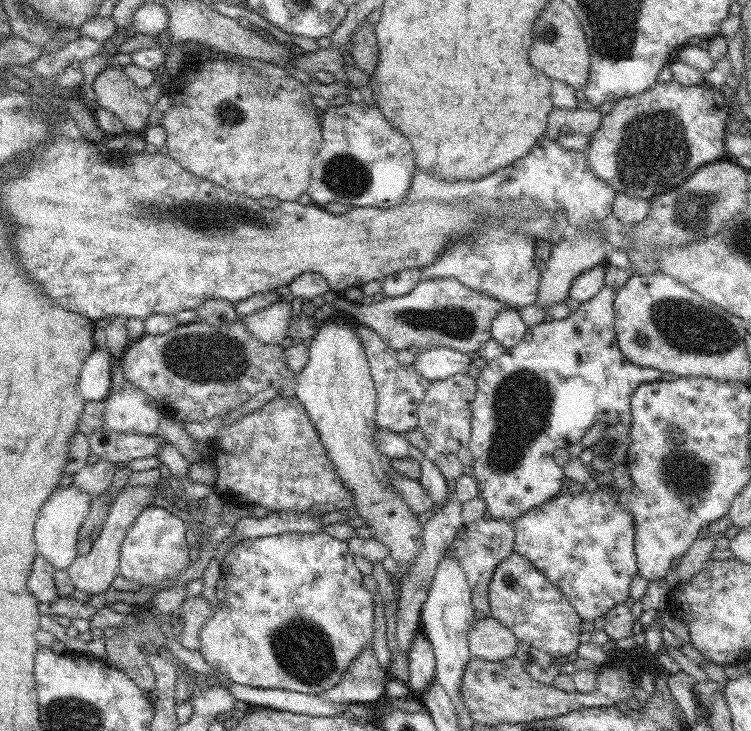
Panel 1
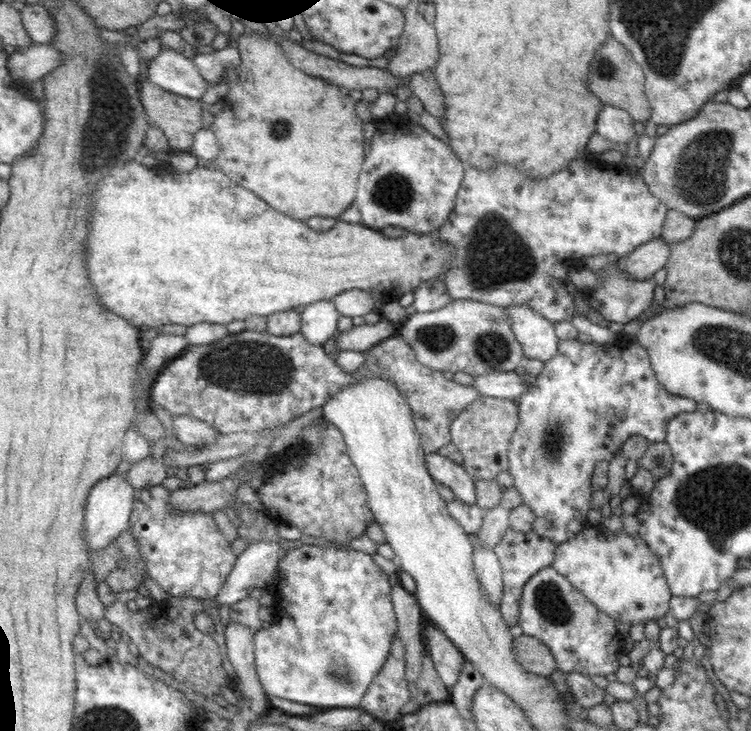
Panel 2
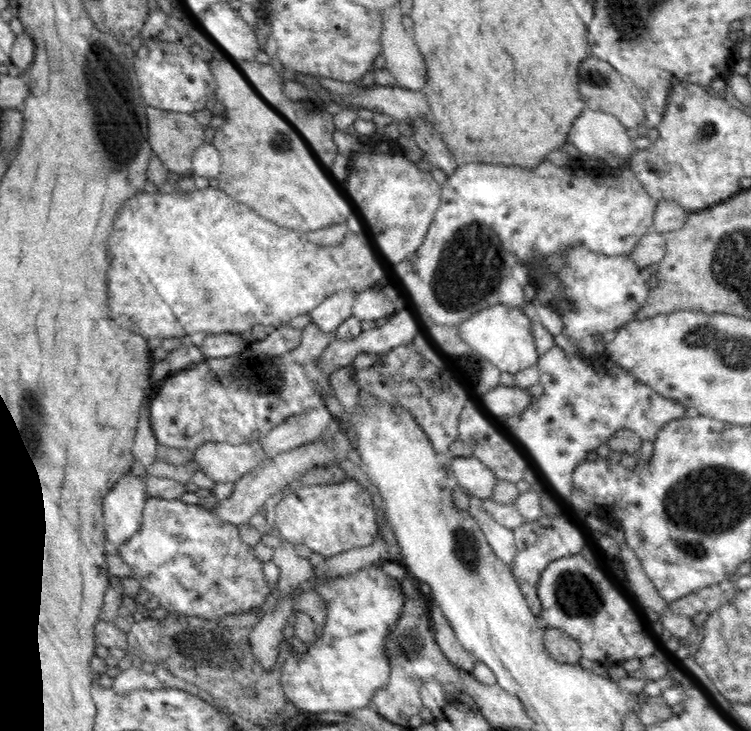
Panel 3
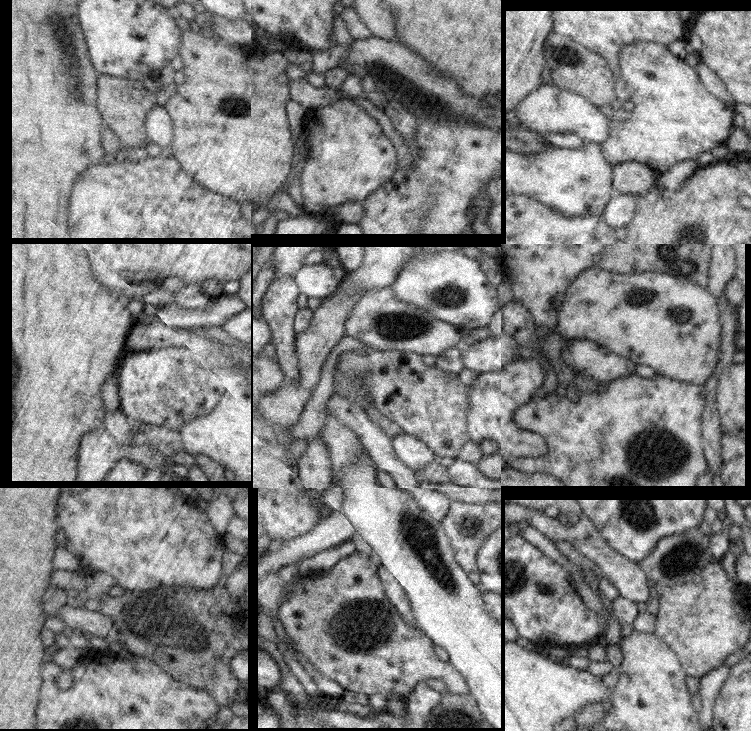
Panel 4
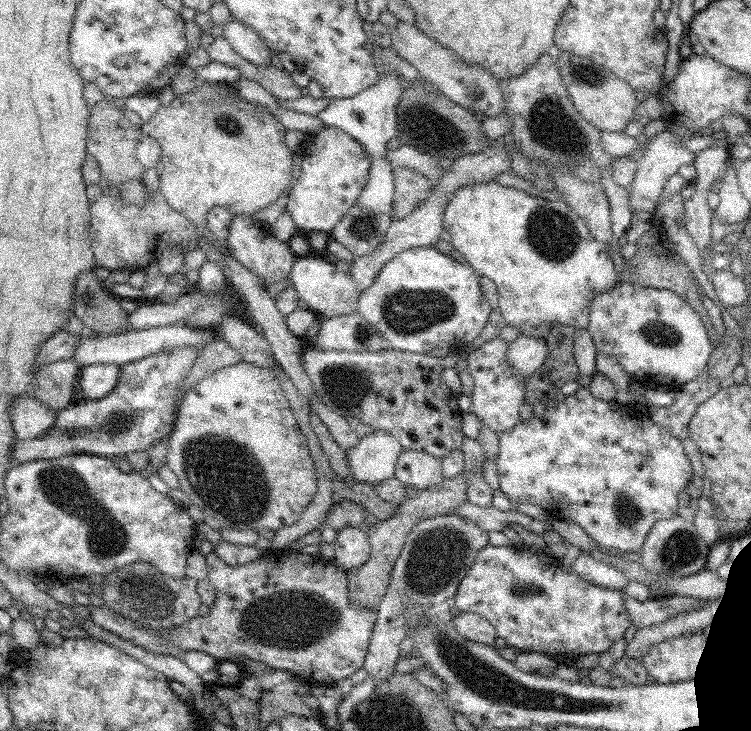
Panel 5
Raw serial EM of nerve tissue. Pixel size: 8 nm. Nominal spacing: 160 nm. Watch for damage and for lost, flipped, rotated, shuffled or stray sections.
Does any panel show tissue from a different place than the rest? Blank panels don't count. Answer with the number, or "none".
none

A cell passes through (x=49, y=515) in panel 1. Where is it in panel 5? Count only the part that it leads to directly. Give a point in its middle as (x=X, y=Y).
(x=29, y=418)

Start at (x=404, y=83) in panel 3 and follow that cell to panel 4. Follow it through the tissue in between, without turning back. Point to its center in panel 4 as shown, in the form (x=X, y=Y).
(x=373, y=11)

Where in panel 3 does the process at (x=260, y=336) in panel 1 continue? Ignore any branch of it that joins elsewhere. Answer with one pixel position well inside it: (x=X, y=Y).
(x=337, y=307)

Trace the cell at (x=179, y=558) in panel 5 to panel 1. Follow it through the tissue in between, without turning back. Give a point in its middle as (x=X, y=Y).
(x=154, y=551)

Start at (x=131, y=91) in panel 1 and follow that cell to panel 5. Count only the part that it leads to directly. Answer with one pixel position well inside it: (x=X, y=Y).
(x=111, y=139)

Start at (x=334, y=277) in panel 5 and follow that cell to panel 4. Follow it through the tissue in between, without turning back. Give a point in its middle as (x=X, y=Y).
(x=318, y=281)

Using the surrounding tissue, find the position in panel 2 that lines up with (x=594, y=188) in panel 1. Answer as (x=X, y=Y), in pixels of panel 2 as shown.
(x=642, y=214)

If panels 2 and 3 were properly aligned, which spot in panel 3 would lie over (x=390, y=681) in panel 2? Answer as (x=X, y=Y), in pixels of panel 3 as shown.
(x=413, y=687)

